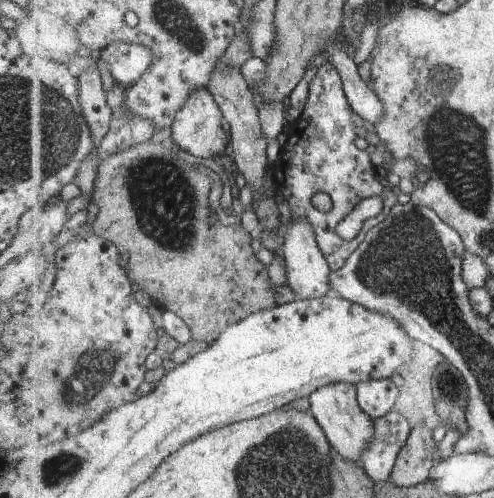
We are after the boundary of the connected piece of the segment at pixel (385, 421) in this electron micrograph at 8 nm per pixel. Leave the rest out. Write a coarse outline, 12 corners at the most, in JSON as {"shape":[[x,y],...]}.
{"shape":[[402,412],[376,417],[362,456],[374,482],[391,481],[413,426]]}

